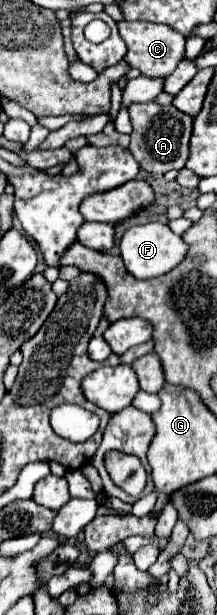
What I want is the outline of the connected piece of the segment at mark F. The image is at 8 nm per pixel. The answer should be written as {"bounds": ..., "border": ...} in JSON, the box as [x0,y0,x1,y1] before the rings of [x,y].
{"bounds":[120,221,188,279],"border":[[[158,221],[132,225],[130,229],[126,229],[126,233],[120,239],[120,253],[122,253],[124,265],[136,279],[150,279],[150,277],[168,273],[182,261],[186,251],[188,251],[188,245],[182,241],[182,237],[174,235],[166,223],[158,223]]]}

